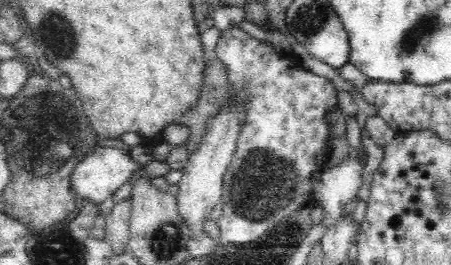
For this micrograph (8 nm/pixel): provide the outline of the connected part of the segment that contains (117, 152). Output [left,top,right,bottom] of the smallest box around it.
[70,146,140,206]

